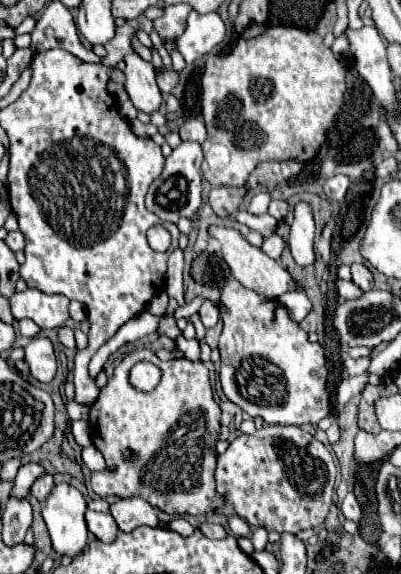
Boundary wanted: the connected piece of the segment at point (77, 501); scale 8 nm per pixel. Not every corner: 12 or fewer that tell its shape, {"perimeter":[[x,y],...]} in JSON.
{"perimeter":[[68,483],[42,507],[52,549],[76,557],[88,539],[86,501]]}

